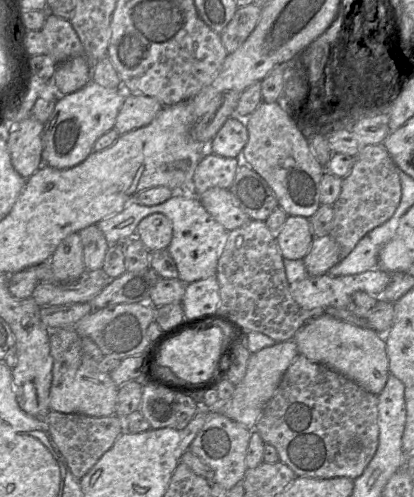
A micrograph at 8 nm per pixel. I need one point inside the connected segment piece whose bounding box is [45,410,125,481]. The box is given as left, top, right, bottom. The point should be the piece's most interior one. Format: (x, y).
(81, 440)

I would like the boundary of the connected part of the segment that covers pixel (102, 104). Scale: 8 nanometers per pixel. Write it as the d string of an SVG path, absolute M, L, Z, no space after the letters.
M90 81L76 92L59 99L42 132L44 164L57 169L74 167L93 151L95 141L112 129L125 96L122 88L107 88Z

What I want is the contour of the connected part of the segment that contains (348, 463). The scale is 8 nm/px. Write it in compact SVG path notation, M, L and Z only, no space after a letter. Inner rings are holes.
M298 354L283 375L275 394L264 407L259 419L257 420L254 430L258 432L266 444L270 444L275 447L278 452L280 461L286 464L295 473L296 476L307 478L347 477L354 480L363 473L364 469L373 458L378 446L379 426L377 396L366 391L361 386L352 380L342 376L341 374L323 365L312 362L305 356Z

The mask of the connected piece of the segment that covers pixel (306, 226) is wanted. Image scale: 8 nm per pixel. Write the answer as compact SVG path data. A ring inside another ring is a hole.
M287 216L275 236L281 255L287 260L303 260L313 242L310 221L302 216Z

